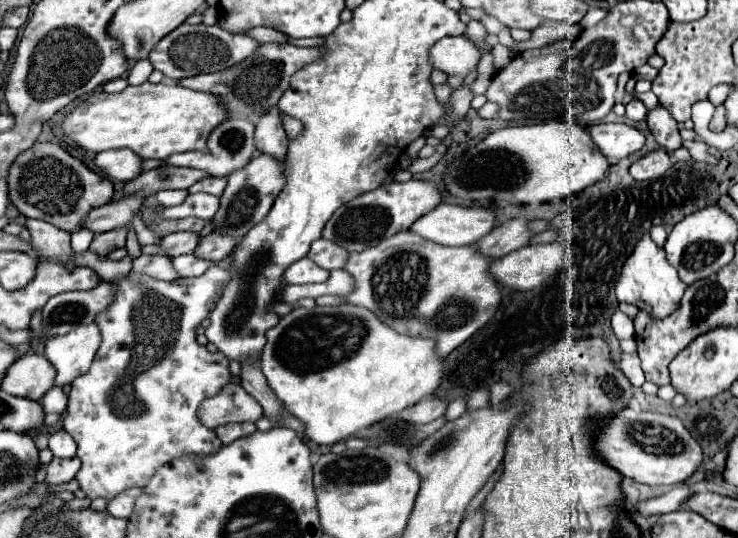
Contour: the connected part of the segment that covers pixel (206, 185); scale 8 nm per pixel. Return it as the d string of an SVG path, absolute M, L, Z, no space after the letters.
M205 178L205 180L199 180L195 182L189 192L191 194L197 194L197 192L207 192L207 194L213 194L213 196L221 196L223 190L225 190L225 184L227 184L227 178Z

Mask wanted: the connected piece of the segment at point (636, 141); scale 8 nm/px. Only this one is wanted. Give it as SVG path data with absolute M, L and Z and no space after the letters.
M601 122L591 124L587 130L591 134L593 144L599 148L599 152L603 152L603 156L607 156L609 162L617 162L637 152L645 142L645 136L639 130L625 124Z

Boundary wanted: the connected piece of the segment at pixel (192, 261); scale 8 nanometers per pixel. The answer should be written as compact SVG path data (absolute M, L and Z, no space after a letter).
M183 254L173 258L173 266L179 272L179 276L187 278L187 276L201 276L213 262L211 260L203 260L197 258L195 254Z

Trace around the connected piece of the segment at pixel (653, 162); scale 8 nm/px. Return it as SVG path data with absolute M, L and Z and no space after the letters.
M653 150L649 154L645 154L643 158L635 160L629 168L629 174L635 180L651 180L657 176L663 176L669 168L673 166L673 160L669 158L669 154L663 150Z

